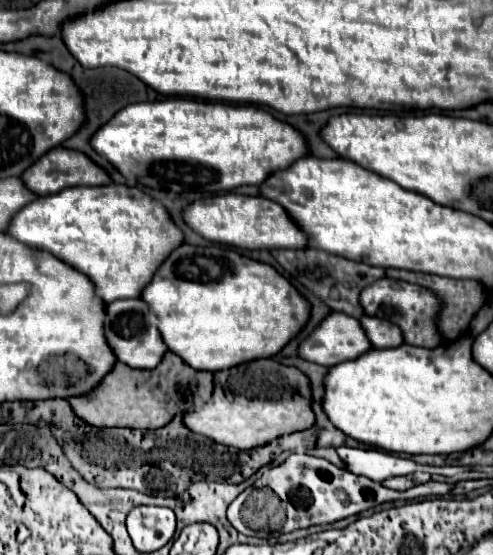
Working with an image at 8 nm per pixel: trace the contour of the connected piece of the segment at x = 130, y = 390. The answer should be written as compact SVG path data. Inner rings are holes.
M166 352L162 362L154 370L134 370L120 362L114 364L114 368L100 380L96 388L82 396L70 396L66 402L70 404L72 412L78 414L84 422L92 426L128 426L128 428L160 428L172 420L176 412L188 412L194 408L194 388L200 386L202 390L208 388L212 392L212 372L198 372L192 366L188 366L180 356Z

